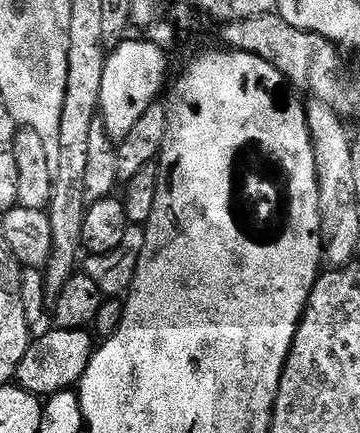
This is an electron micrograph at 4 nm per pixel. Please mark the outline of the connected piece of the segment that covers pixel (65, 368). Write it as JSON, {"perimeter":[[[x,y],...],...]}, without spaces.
{"perimeter":[[[57,326],[51,329],[51,332],[44,333],[39,340],[38,337],[31,339],[30,348],[24,358],[20,358],[16,377],[18,387],[39,398],[49,398],[81,384],[82,375],[88,370],[96,347],[95,337],[87,329],[64,330]]]}

